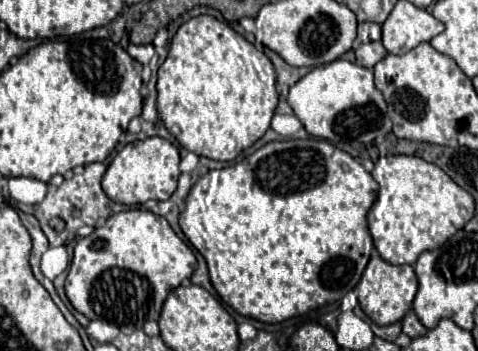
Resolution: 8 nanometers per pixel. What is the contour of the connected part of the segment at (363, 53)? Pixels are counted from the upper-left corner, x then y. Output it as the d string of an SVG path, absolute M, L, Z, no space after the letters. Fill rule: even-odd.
M373 41L373 43L367 43L367 45L359 45L355 49L355 55L357 55L357 63L371 69L379 59L383 59L387 55L385 47L381 41Z

